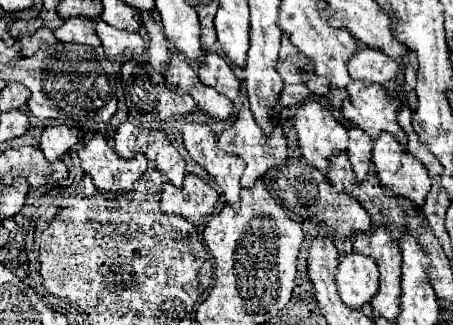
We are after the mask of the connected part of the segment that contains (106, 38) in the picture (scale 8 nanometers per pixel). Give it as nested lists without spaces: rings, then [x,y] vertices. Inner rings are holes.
[[[93,20],[93,26],[103,42],[103,50],[107,56],[113,58],[127,58],[127,56],[139,56],[145,50],[145,42],[139,32],[119,30],[103,20]]]

